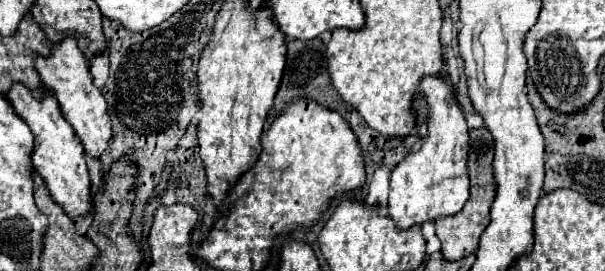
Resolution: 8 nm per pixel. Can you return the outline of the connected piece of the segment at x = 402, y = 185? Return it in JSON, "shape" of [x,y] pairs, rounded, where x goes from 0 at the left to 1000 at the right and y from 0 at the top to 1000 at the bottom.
{"shape":[[[704,280],[694,303],[694,347],[704,362],[711,399],[707,509],[701,539],[674,568],[648,635],[641,790],[655,819],[658,849],[698,834],[734,797],[757,790],[777,723],[777,657],[770,620],[774,583],[774,465],[764,428],[760,384],[737,295],[727,280]]]}

